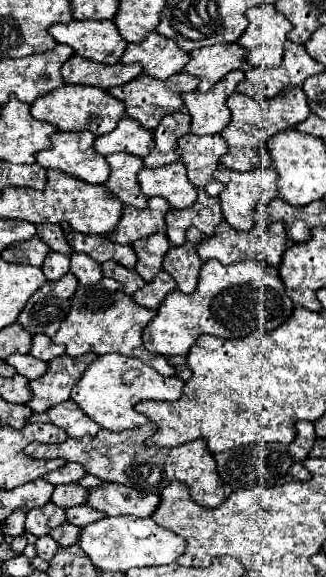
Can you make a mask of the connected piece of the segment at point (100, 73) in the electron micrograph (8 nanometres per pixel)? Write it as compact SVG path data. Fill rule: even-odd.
M79 55L69 57L61 67L61 75L65 77L65 83L93 85L101 89L125 85L131 79L135 79L139 73L141 73L141 65L121 65L121 63L103 65L103 63L85 61Z

